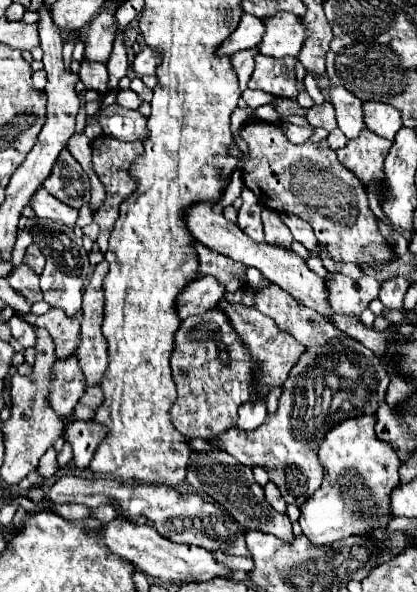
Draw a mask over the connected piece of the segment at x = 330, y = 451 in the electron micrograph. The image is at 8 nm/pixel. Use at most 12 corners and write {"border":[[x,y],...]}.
{"border":[[377,418],[343,420],[317,456],[321,488],[301,506],[317,546],[393,518],[401,460]]}

